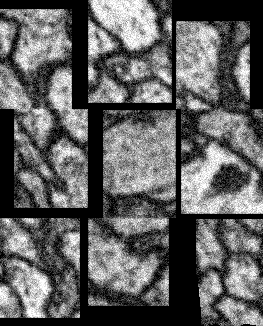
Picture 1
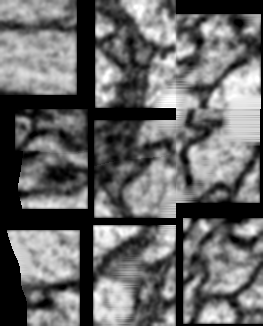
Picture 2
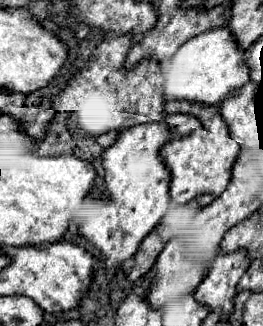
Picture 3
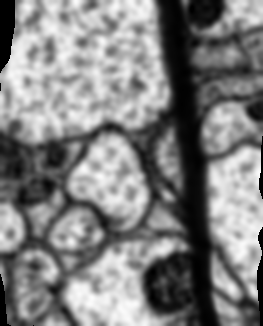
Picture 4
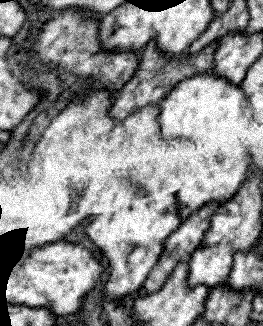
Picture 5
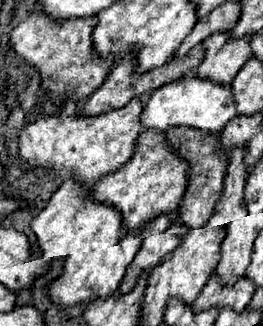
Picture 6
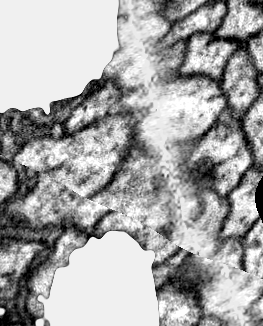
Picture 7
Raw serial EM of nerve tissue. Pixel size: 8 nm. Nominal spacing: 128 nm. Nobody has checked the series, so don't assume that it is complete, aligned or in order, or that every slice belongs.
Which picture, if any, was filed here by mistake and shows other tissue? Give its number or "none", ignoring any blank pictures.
4

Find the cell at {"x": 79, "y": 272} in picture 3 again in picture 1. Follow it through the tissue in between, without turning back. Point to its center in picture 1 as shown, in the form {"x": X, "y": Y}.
{"x": 107, "y": 263}

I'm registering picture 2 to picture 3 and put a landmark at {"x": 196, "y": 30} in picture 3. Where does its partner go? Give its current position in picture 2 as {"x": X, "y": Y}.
{"x": 220, "y": 73}

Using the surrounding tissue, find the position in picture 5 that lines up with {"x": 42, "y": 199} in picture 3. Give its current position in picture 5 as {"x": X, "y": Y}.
{"x": 33, "y": 219}

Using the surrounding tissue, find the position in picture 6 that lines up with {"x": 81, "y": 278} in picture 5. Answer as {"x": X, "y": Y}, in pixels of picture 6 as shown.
{"x": 56, "y": 263}

